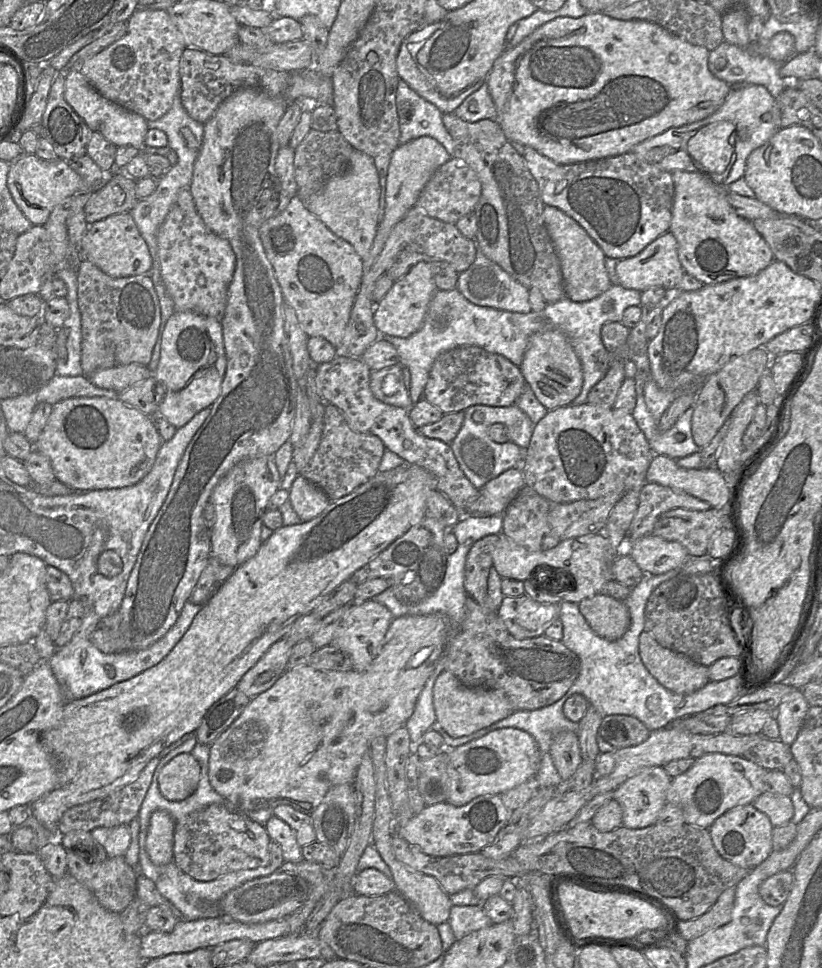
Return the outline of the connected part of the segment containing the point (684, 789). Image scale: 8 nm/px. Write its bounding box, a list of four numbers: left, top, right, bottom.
[666,753,766,828]

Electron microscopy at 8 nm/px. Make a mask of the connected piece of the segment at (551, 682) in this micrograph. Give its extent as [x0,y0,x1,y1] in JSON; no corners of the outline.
[444,534,580,711]

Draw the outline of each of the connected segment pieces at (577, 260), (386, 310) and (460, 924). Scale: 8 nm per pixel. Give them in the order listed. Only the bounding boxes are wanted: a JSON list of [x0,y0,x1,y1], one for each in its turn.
[[543,205,611,302],[374,262,437,337],[448,905,493,940]]

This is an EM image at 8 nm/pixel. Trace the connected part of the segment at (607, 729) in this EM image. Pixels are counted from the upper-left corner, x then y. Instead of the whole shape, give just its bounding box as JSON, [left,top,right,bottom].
[599,715,651,749]

